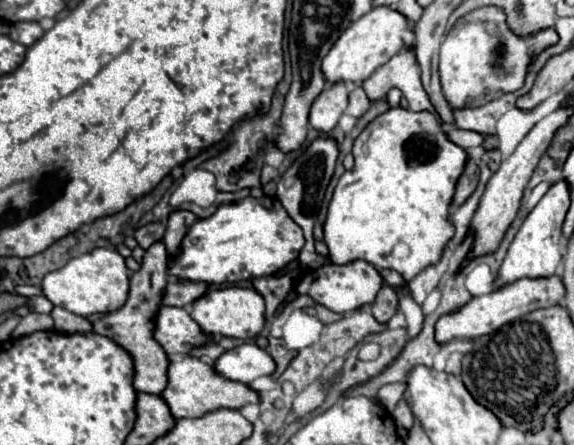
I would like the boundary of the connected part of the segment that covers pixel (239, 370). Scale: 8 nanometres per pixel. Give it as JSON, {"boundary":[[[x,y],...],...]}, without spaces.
{"boundary":[[[242,344],[222,354],[214,362],[214,368],[228,380],[250,384],[258,376],[272,374],[276,370],[276,362],[266,350],[258,348],[256,344]]]}

